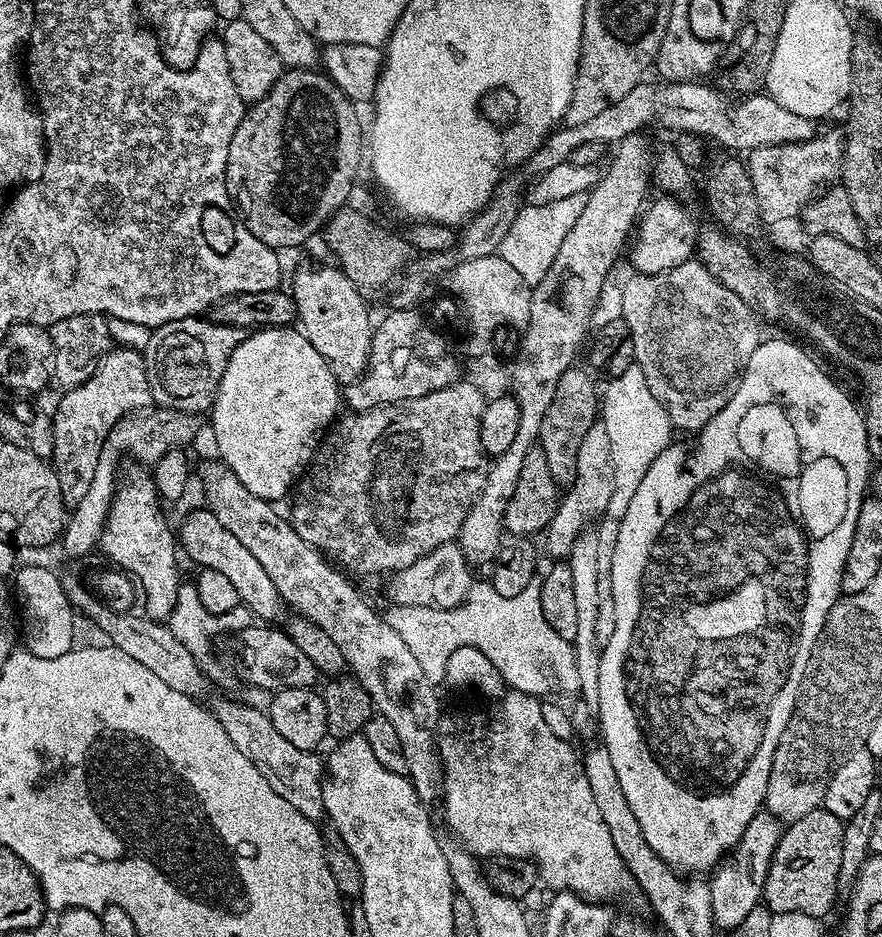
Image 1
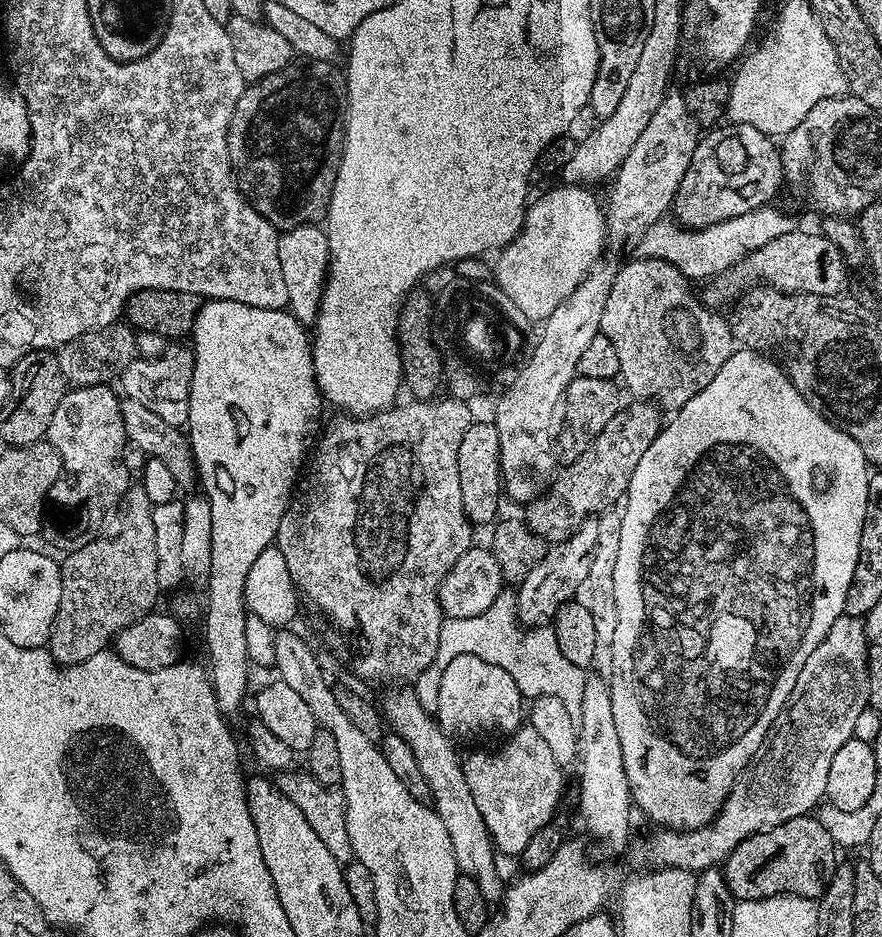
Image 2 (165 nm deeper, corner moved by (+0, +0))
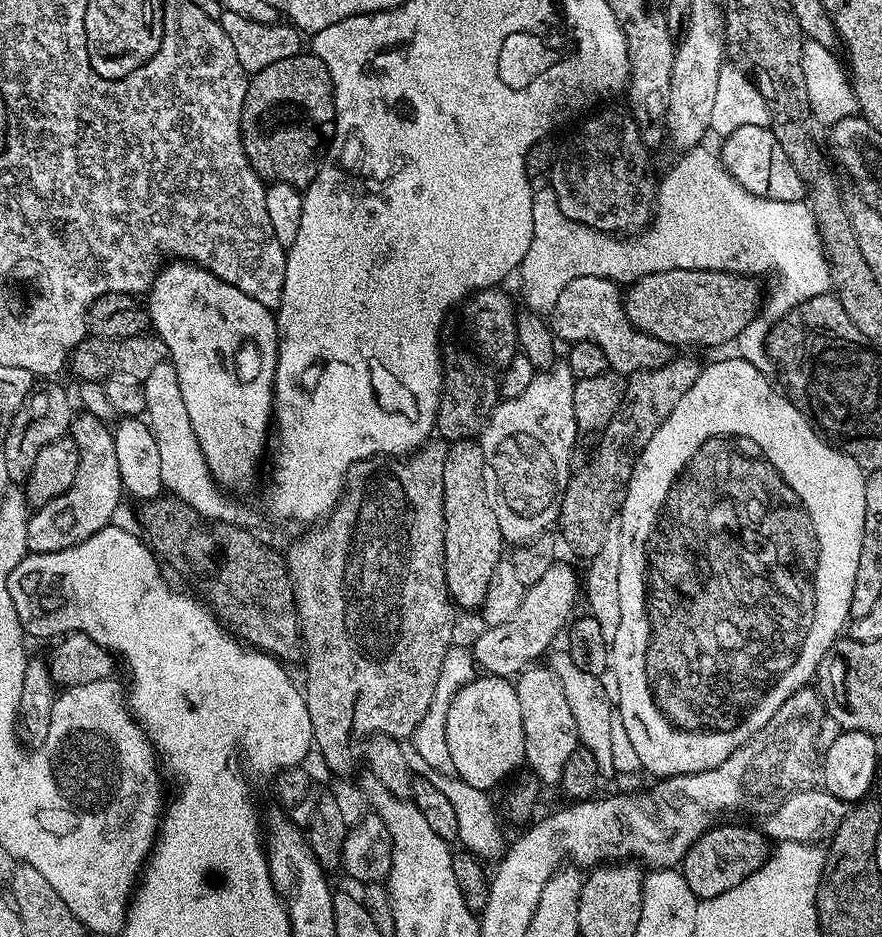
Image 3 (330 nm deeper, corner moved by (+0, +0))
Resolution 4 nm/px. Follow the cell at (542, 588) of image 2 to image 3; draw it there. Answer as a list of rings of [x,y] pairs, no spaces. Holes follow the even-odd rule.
[[[557,562],[550,566],[550,570],[546,570],[546,574],[542,574],[542,578],[538,578],[538,582],[527,585],[524,589],[524,597],[522,598],[522,606],[518,606],[518,611],[514,614],[514,618],[510,618],[510,622],[502,622],[502,626],[494,626],[493,628],[485,627],[484,633],[476,640],[476,645],[471,645],[470,651],[475,667],[481,673],[489,676],[503,676],[505,678],[515,678],[524,671],[525,668],[535,665],[536,660],[552,643],[556,640],[556,635],[563,633],[569,627],[570,621],[573,619],[572,614],[572,595],[578,592],[578,584],[572,581],[572,568],[563,562]]]

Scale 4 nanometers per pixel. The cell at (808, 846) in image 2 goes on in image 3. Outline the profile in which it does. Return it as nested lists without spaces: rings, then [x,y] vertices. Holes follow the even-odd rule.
[[[717,823],[702,833],[698,842],[690,846],[690,850],[682,861],[682,871],[690,890],[697,901],[718,898],[718,894],[726,894],[734,886],[738,886],[750,874],[754,874],[763,866],[770,855],[770,844],[759,827],[747,828],[744,824]]]

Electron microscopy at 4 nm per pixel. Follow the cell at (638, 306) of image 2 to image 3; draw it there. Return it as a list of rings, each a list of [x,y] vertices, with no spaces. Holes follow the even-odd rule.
[[[601,276],[574,278],[574,282],[570,282],[570,286],[562,290],[562,294],[558,294],[558,302],[554,302],[550,313],[550,328],[557,341],[585,340],[597,344],[602,354],[606,354],[608,367],[613,372],[641,372],[662,366],[670,358],[669,345],[633,328],[628,321],[628,315],[624,313],[621,285]]]

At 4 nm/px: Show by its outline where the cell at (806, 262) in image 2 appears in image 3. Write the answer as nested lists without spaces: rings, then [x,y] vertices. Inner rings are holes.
[[[662,270],[658,274],[646,274],[632,284],[627,285],[626,291],[622,296],[624,313],[628,315],[628,321],[632,323],[633,328],[650,334],[669,346],[675,346],[675,344],[697,344],[700,348],[720,348],[723,344],[731,345],[738,333],[753,319],[754,313],[758,308],[758,300],[756,304],[756,288],[752,284],[755,283],[751,279],[741,278],[731,272],[715,272],[714,270]]]

